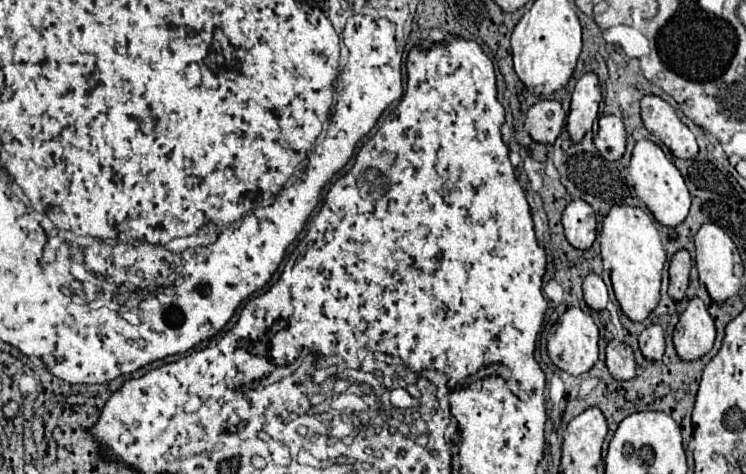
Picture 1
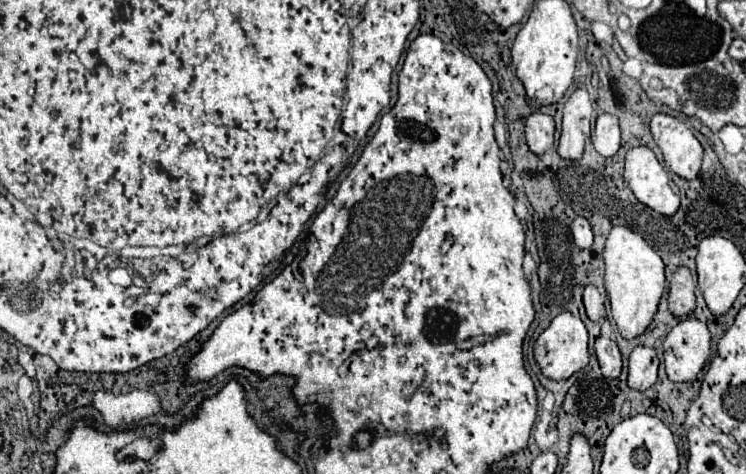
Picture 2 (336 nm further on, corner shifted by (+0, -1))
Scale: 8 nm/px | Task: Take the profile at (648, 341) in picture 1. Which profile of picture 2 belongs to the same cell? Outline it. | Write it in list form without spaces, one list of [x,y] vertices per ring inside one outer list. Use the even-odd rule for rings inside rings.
[[[638,345],[628,359],[628,385],[644,391],[658,379],[658,357],[654,347]]]

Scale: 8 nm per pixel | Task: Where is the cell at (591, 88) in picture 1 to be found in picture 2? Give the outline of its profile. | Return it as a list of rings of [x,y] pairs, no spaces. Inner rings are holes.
[[[584,87],[576,89],[564,105],[562,133],[558,143],[558,155],[564,159],[580,159],[584,143],[590,137],[592,101]]]

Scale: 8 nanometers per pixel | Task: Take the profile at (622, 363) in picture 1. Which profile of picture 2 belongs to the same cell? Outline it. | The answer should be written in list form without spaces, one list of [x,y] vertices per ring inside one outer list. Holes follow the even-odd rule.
[[[598,337],[594,343],[594,351],[602,369],[602,375],[608,379],[616,379],[620,377],[622,371],[622,355],[620,349],[616,345],[616,341],[606,339],[606,337]]]

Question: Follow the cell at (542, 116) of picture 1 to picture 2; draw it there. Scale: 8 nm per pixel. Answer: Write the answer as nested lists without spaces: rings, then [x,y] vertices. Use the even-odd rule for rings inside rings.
[[[532,113],[526,119],[526,141],[536,155],[546,153],[554,143],[554,117],[544,113]]]

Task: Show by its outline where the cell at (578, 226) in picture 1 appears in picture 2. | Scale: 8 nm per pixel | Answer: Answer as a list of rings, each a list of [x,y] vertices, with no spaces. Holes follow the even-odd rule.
[[[576,217],[570,225],[570,231],[572,231],[574,243],[580,249],[588,249],[592,245],[592,229],[590,229],[590,223],[584,217]]]

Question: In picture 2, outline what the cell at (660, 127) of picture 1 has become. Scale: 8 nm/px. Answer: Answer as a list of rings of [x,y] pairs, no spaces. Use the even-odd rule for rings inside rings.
[[[656,113],[650,121],[650,131],[670,171],[682,179],[696,179],[702,163],[702,145],[692,129],[672,115]]]

